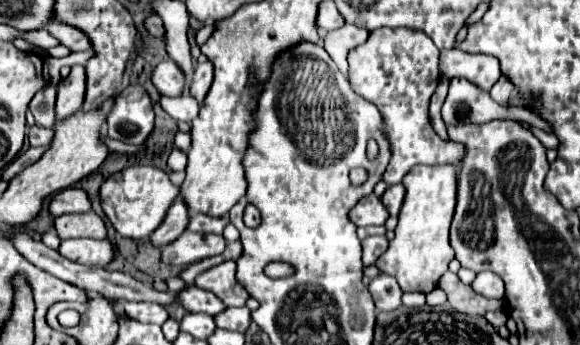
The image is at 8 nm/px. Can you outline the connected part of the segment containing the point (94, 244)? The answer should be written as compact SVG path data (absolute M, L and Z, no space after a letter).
M62 240L60 254L84 266L108 266L114 260L114 246L110 240Z

